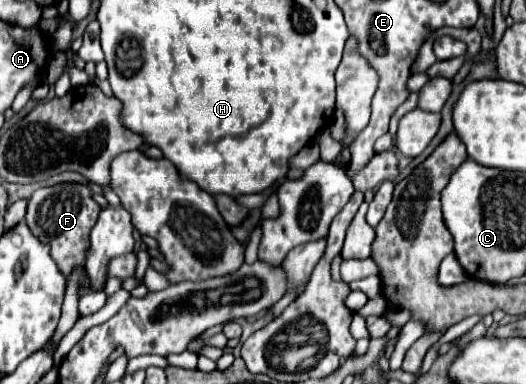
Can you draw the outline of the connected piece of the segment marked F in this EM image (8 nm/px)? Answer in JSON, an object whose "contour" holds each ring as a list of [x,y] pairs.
{"contour":[[[63,183],[55,187],[37,189],[29,203],[25,223],[31,233],[45,245],[51,245],[51,257],[59,265],[59,271],[69,277],[75,267],[85,267],[87,249],[89,249],[89,233],[91,225],[95,225],[95,217],[99,215],[99,205],[91,199],[91,189],[87,185]]]}

